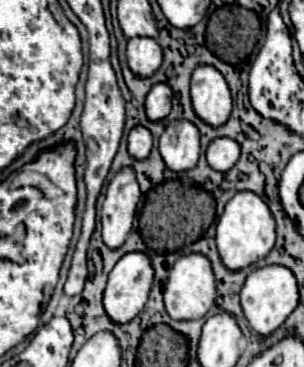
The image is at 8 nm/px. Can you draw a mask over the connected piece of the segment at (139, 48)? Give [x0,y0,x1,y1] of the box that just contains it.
[128,38,162,76]

